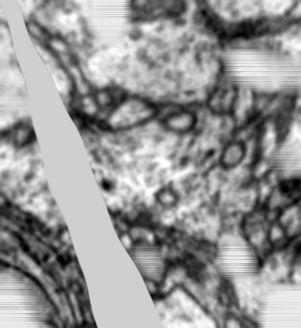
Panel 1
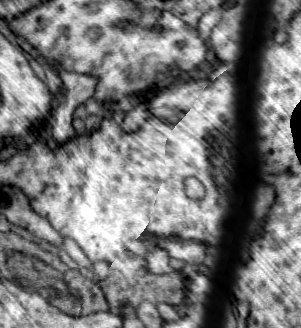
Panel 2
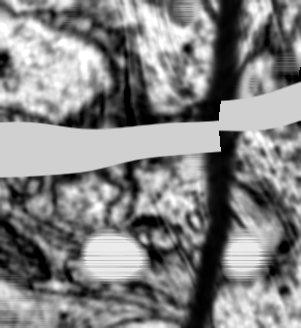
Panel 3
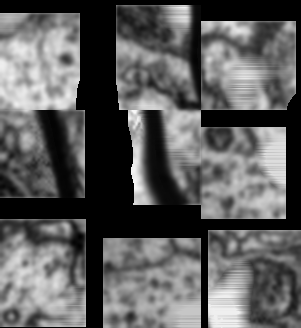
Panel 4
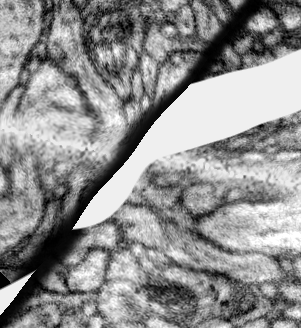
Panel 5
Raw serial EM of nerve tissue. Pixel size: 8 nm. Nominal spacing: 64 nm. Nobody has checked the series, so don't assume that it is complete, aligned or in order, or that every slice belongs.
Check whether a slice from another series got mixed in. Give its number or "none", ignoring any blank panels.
5

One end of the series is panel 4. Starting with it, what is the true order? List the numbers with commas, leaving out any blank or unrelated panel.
4, 3, 1, 2

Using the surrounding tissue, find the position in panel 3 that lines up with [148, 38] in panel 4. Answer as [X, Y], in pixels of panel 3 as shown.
[17, 278]

